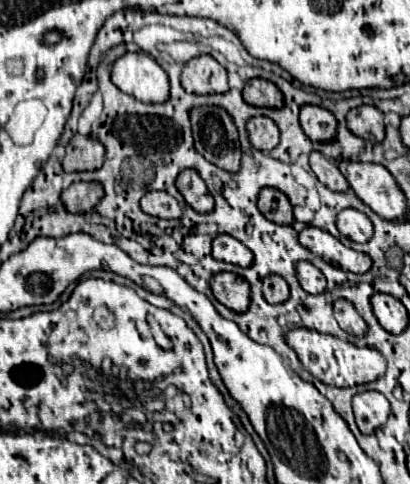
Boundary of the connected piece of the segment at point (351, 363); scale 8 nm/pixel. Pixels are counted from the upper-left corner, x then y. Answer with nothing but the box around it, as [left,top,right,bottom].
[285,327,385,387]

